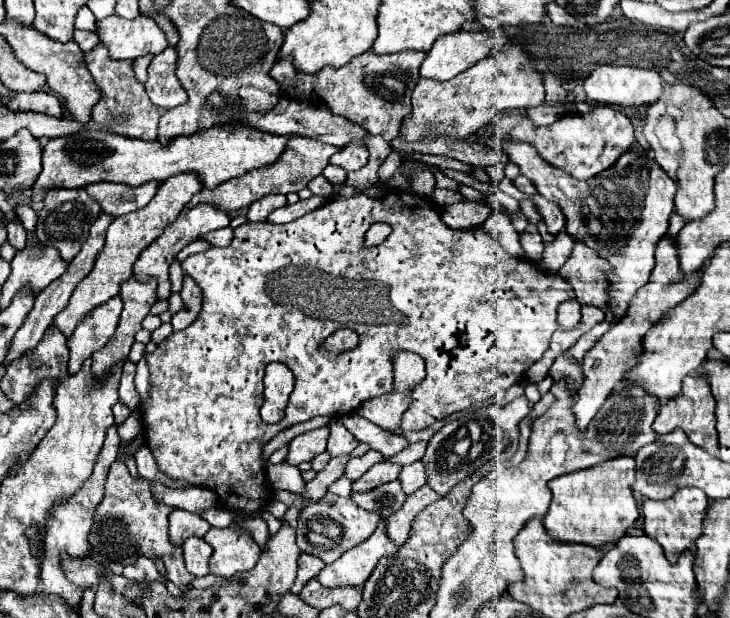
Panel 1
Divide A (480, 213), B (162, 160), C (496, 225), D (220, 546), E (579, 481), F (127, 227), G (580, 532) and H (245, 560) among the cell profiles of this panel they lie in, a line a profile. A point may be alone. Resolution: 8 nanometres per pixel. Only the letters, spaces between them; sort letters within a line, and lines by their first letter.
A
B
C
D H
E G
F

